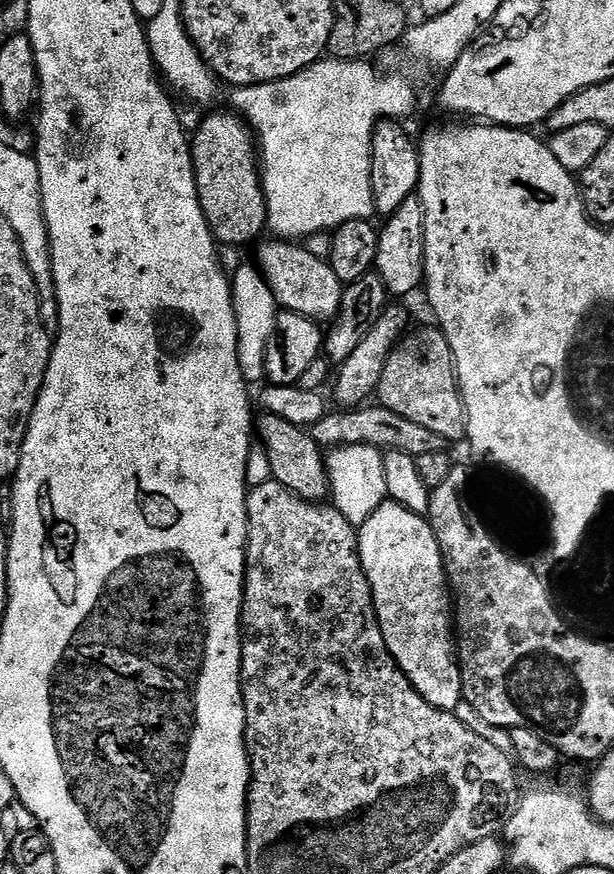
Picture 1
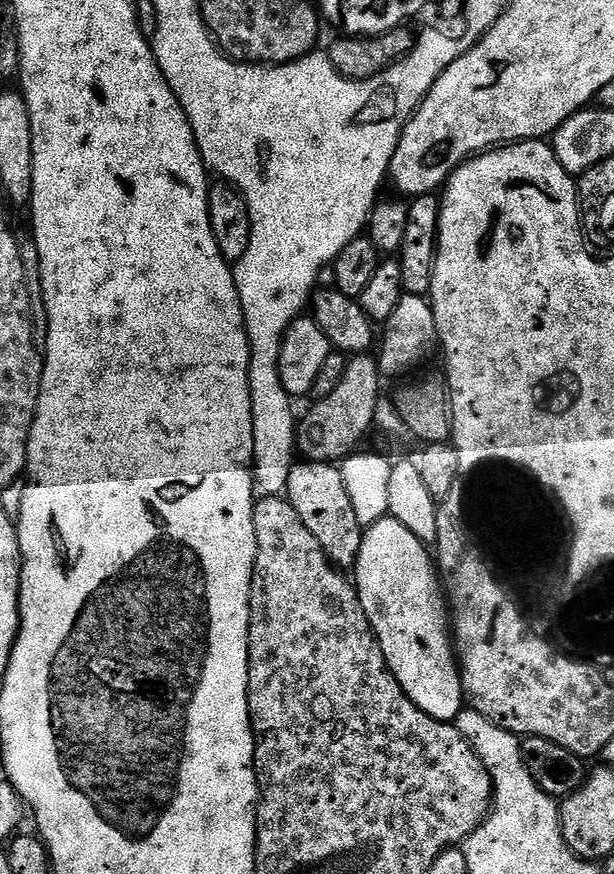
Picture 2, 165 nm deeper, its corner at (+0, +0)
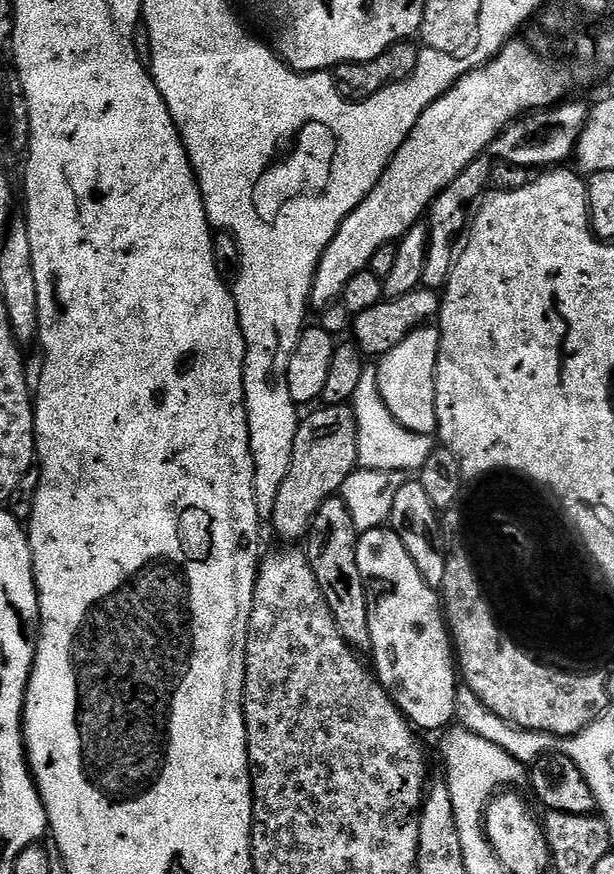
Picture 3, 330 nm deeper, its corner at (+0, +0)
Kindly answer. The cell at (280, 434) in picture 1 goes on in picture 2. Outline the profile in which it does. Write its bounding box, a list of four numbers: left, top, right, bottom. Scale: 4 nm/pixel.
[286,460,364,570]

